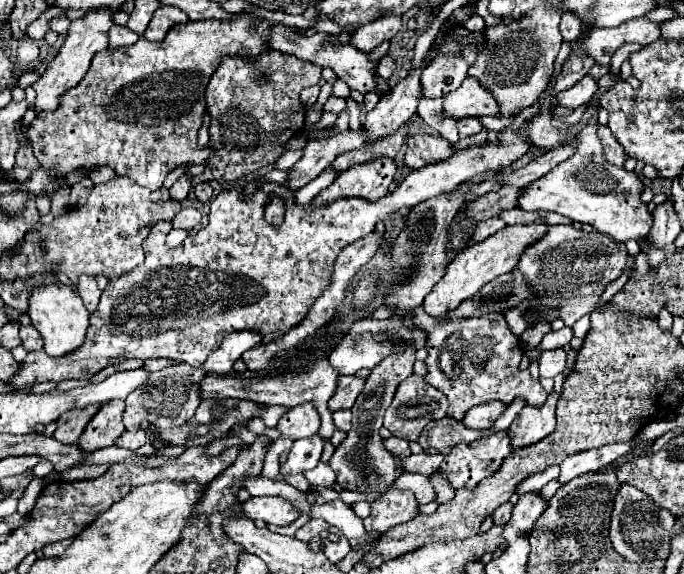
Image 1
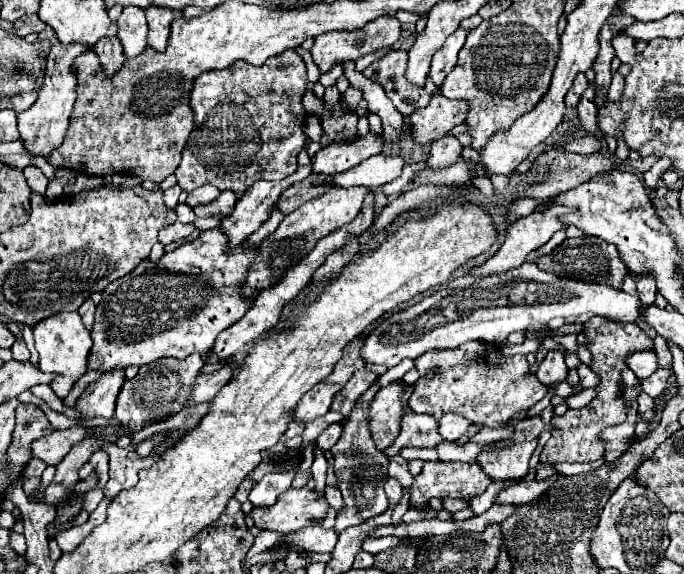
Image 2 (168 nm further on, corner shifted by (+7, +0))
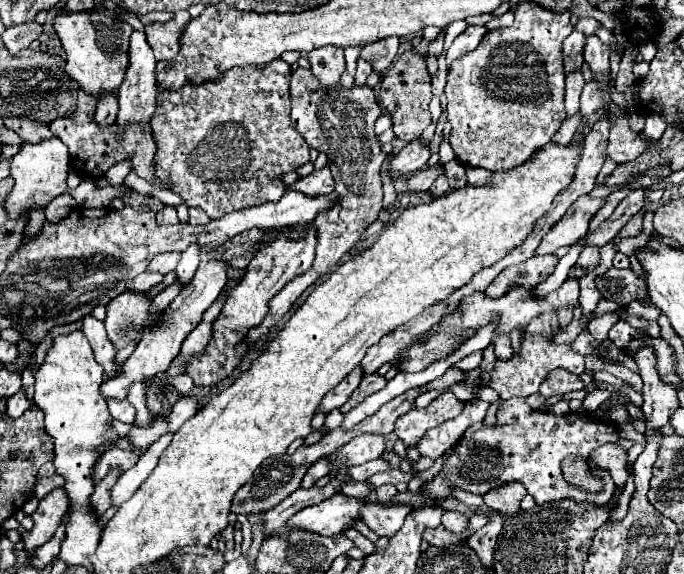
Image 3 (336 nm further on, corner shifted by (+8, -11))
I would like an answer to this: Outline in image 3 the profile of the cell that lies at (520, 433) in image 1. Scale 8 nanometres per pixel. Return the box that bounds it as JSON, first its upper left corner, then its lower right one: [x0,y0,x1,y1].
[484,483,526,517]

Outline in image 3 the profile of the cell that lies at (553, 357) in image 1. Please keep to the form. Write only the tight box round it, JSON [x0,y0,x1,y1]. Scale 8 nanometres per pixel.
[540,369,584,397]

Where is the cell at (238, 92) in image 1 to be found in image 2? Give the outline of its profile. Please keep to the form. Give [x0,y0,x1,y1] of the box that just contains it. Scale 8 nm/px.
[175,50,307,196]

